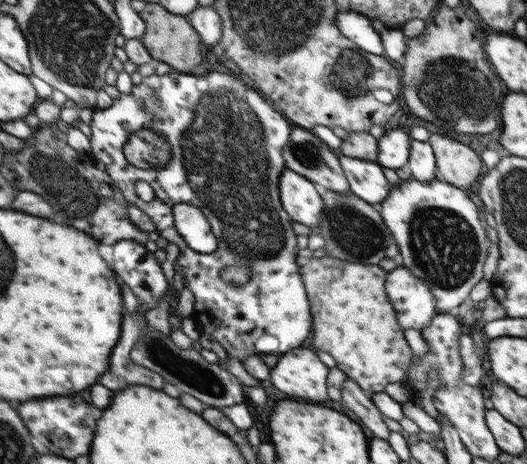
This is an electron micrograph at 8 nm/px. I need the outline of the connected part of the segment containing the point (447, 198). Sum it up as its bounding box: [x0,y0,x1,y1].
[380,176,488,311]

